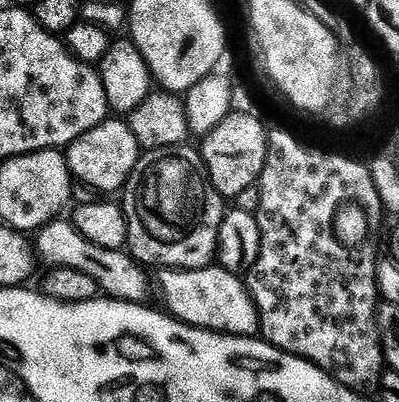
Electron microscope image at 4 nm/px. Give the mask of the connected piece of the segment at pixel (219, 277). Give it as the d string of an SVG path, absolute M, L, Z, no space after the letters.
M218 264L201 270L160 269L159 290L163 293L166 313L186 326L196 326L199 330L214 330L216 334L255 336L260 333L259 313L251 293L247 291L244 279L238 274L230 274Z

